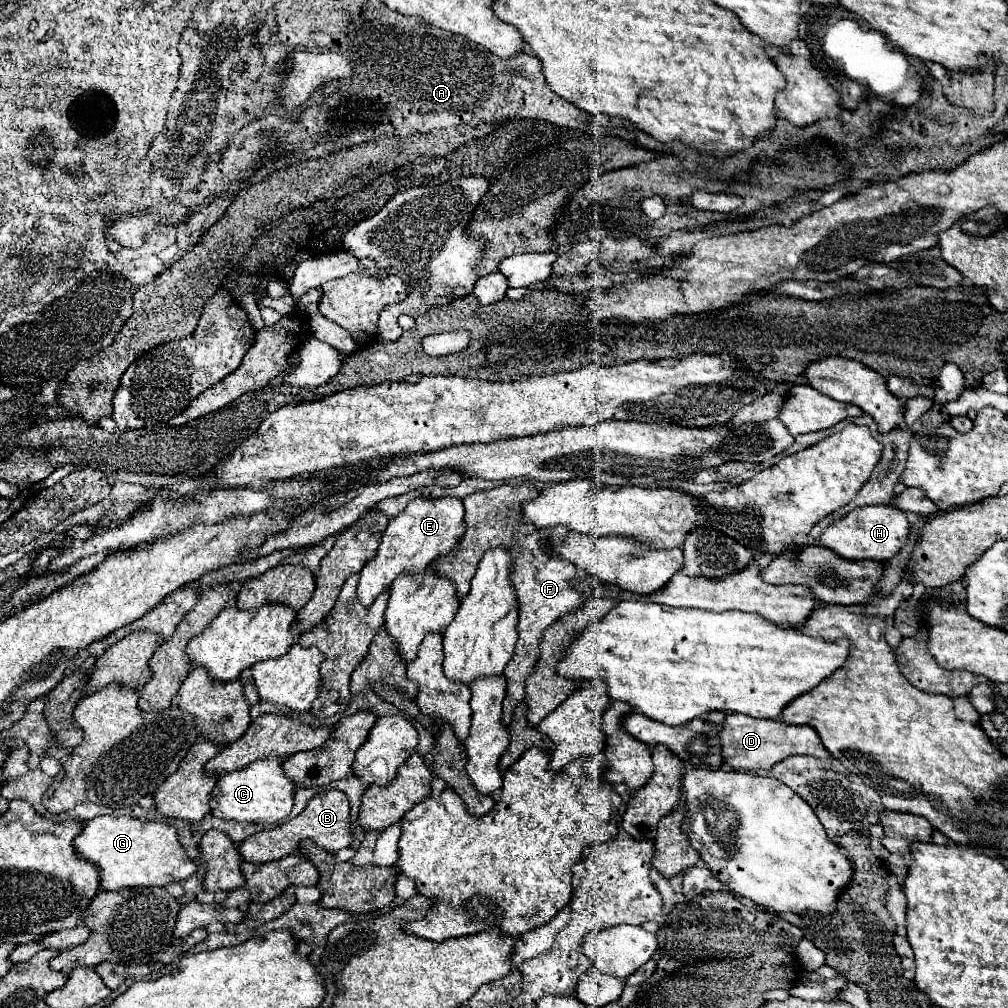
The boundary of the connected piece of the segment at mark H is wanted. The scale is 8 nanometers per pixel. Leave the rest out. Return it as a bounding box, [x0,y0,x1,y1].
[820,506,912,560]

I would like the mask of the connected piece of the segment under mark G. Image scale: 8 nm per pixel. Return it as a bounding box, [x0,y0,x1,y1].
[74,816,198,890]

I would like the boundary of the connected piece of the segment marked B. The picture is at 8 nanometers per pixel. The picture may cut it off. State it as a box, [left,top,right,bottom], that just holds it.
[238,790,352,862]

